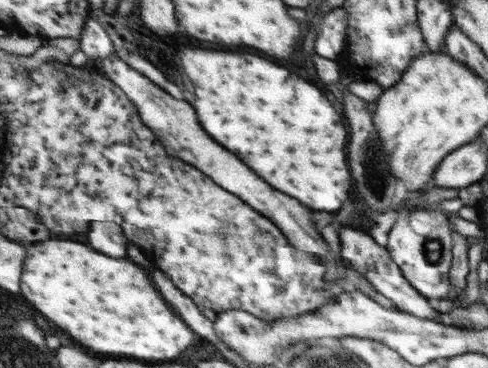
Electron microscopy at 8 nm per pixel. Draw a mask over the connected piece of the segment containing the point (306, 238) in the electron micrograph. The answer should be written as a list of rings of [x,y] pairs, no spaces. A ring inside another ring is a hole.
[[[113,54],[112,58],[103,58],[102,65],[107,77],[115,81],[137,103],[143,121],[159,135],[161,141],[167,144],[169,154],[179,156],[179,158],[199,166],[205,174],[215,178],[223,188],[231,190],[233,194],[239,194],[239,198],[243,198],[243,202],[251,202],[251,206],[255,206],[255,210],[263,210],[263,214],[267,214],[267,218],[275,218],[275,222],[279,222],[279,230],[283,230],[283,234],[287,234],[289,242],[295,242],[295,248],[305,250],[308,253],[311,252],[311,254],[315,254],[321,259],[327,255],[329,248],[325,246],[321,234],[313,226],[311,210],[301,206],[295,198],[273,190],[249,166],[245,166],[235,154],[231,154],[231,150],[221,146],[201,126],[197,110],[189,102],[177,100],[175,96],[165,92],[151,78],[130,66],[125,60],[122,60],[119,54]]]

